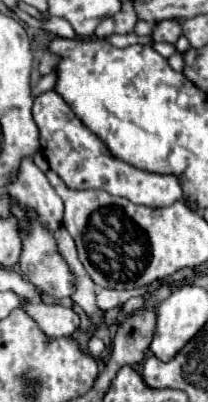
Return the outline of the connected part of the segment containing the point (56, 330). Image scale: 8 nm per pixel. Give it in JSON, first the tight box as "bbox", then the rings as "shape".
{"bbox":[23,303,81,337],"shape":[[[29,303],[23,309],[39,323],[41,331],[47,337],[71,337],[75,329],[79,329],[81,321],[73,309],[61,307],[59,303]]]}

